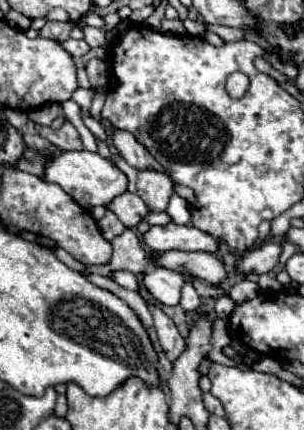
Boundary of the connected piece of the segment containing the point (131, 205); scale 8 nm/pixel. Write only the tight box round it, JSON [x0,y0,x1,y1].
[108,193,152,227]

